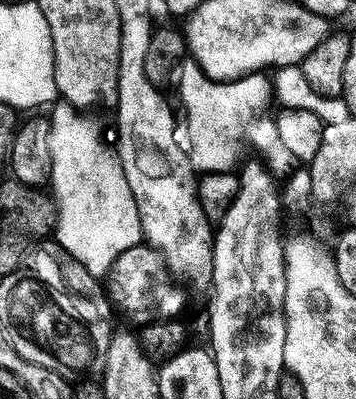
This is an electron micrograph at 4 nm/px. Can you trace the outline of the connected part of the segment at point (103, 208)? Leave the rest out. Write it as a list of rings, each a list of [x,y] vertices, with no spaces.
[[[66,101],[57,103],[50,108],[52,109],[51,113],[49,112],[51,132],[48,134],[49,151],[52,153],[49,191],[57,208],[53,239],[60,248],[81,262],[89,273],[96,277],[103,277],[108,274],[121,253],[144,242],[143,222],[116,148],[112,144],[110,147],[103,140],[98,125],[87,116],[90,114],[84,113],[72,103]]]

